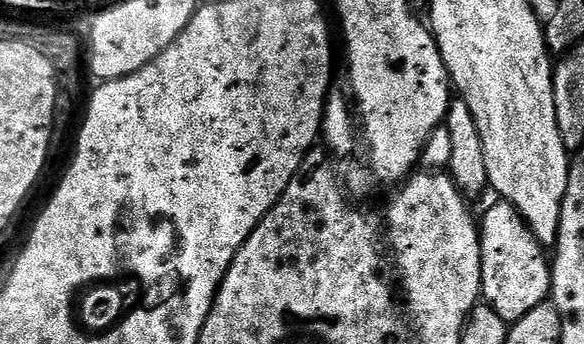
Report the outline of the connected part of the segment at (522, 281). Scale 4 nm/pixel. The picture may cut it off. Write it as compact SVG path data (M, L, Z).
M496 201L485 211L485 216L480 216L479 230L481 232L481 294L484 302L503 321L512 325L519 321L519 317L524 317L526 313L531 313L535 305L546 302L550 298L553 286L553 273L550 260L547 258L546 248L541 246L541 242L531 233L531 229L525 224L525 219L510 203Z

